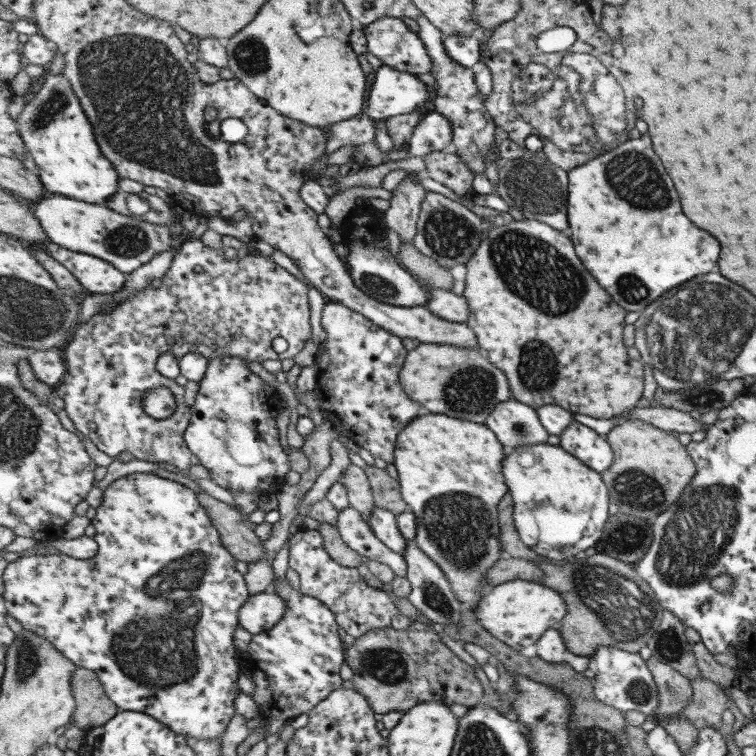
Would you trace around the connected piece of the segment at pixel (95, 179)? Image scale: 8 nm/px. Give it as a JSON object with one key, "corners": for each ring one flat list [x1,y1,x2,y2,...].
{"corners":[[45,74,45,82,37,94,27,99,23,111,16,118,18,129,28,150,31,154,31,163,39,170,38,175,42,179,46,193,65,194,69,198,83,198,85,202,99,202,106,206,106,202,120,191,120,176,115,172,114,164,103,154,99,146,98,136,95,134,94,126,89,122,87,112,83,110,83,104,73,84,63,74]]}

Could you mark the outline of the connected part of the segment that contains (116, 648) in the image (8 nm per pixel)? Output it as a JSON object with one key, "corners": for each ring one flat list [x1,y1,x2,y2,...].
{"corners":[[129,474,114,481,103,492,102,502,96,508,92,525,96,528,95,538,99,544,96,557,89,560,79,560,73,556,52,551,46,556,27,556,18,558,7,565,4,578,4,594,8,613,34,633,47,637,57,649,62,650,78,667,94,670,105,687,106,694,117,704,120,710,137,711,153,715,159,721,166,723,177,733,183,733,191,744,215,737,224,736,227,725,235,717,235,700,239,698,239,676,244,669,241,659,246,655,235,648,235,630,239,628,239,614,242,606,250,597,250,590,244,574,241,574,235,564,237,559,223,545,222,534,211,521,210,514,199,501,199,495,185,484,179,484,169,478,161,478,157,474]]}

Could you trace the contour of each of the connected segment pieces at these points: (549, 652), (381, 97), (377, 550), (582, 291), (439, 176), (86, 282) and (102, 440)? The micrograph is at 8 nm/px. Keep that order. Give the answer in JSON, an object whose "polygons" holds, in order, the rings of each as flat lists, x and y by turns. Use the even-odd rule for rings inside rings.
{"polygons":[[[560,627,547,630,537,641,537,655,547,662,569,663,580,673,591,668,591,658,571,652,562,633]],[[382,65,370,87,369,100,363,112,371,118,387,118,409,114,417,108,431,109,434,90,416,75]],[[350,504,340,511,336,526,345,543,359,552,359,555,386,564,395,576,407,576,408,562,404,556,394,552,379,540,370,523,353,505]],[[524,218,521,220,512,220,508,224,499,227,490,228,486,234,486,238,481,242,481,246,475,252,474,257,464,266,465,273,465,289,464,295,470,302,471,316,467,320,467,324,475,331,477,340,479,340,480,349,487,355,491,362,495,362,497,366,509,376,511,380,510,389,517,400,527,404,531,408,537,410,546,405,557,405,569,410,573,414,587,415,594,419,609,420,615,416,625,416,625,414,633,411,637,402,643,398,643,388,645,388,645,370,643,370,644,362,642,360,633,360,627,354,627,346,623,342,623,326,627,311,623,306,619,306,617,302,611,300,611,296,599,286,599,282,591,276,591,272,583,266,583,262,579,260,579,256,575,254,575,246,573,242,563,236,563,232,555,230,553,226,549,226,546,222,535,219],[549,336,561,336,561,348,557,348]],[[442,151,429,153,424,158,426,174,451,189,457,195,475,195,473,182,477,174,457,153]],[[53,241,43,247,57,262,68,268,90,293,115,295,128,280,122,270,103,258,69,250]],[[200,238,191,239,180,245,178,252,171,264,171,268,165,273,161,278,162,283,157,288,145,287,143,291,137,291,137,295,125,299,123,303,119,303,115,309,109,309,109,311,98,312,93,315,85,323,76,329,75,334,69,341,69,343,62,349,63,356,65,357,67,365,67,376,55,387,55,395,58,395,64,401,64,410,67,412,68,417,73,422,75,428,81,432,84,437,88,437,96,447,103,453,106,453,112,458,119,456,121,452,129,452,134,458,139,460,147,460,153,463,155,462,166,462,167,464,173,464,173,466,179,469,189,469,191,466,197,466,201,464,201,459,199,455,195,455,191,448,187,445,185,440,185,433,187,431,187,426,189,426,189,420,192,420,192,411,187,404,185,404,185,392,183,391,184,386,181,386,176,380,167,378,163,376,159,370,157,370,157,364,160,356,171,352,175,354,179,360,189,354,189,352,197,352,206,356,208,359,219,358,221,356,237,356,239,358,246,359,250,362,265,362,265,360,287,360,287,358,295,358,303,348,305,348,305,342,312,339,314,336,313,326,312,326,312,303,310,302,309,286,305,284,302,280,299,280,297,276,289,272,283,266,276,264,275,260,271,259,271,255,265,255,261,252,249,252,242,258,234,257,227,258,223,249,217,247,212,247,207,245],[275,338,284,338,288,343,288,348,282,353,277,353,273,350,273,340],[153,388,169,388,173,390,175,398,177,398,178,408,175,413,166,420,158,420,153,416,150,416,145,408,143,407,143,396,145,392,153,390]]]}

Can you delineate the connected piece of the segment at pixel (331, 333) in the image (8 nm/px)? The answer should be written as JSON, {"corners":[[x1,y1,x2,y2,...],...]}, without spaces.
{"corners":[[329,301,323,309,322,325,327,331,325,350,317,356,319,368,318,393,325,396,329,406,323,408,324,420,330,421,335,430,353,441,359,448,366,449,373,457,387,463,396,459,399,436,419,416,429,414,417,401,411,399,402,385,402,368,406,364,407,348,399,335,383,330,365,315,351,310,343,303]]}

